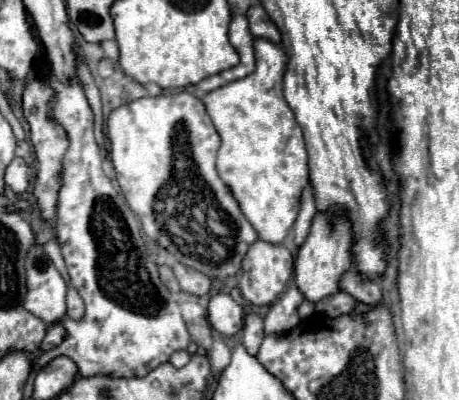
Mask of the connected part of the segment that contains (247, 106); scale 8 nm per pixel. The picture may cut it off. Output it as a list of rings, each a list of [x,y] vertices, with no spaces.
[[[255,39],[253,49],[255,71],[245,79],[207,93],[203,105],[221,137],[217,153],[219,177],[229,185],[259,239],[281,243],[297,219],[301,191],[309,181],[307,149],[301,127],[283,97],[283,73],[287,67],[285,51],[263,39]]]

